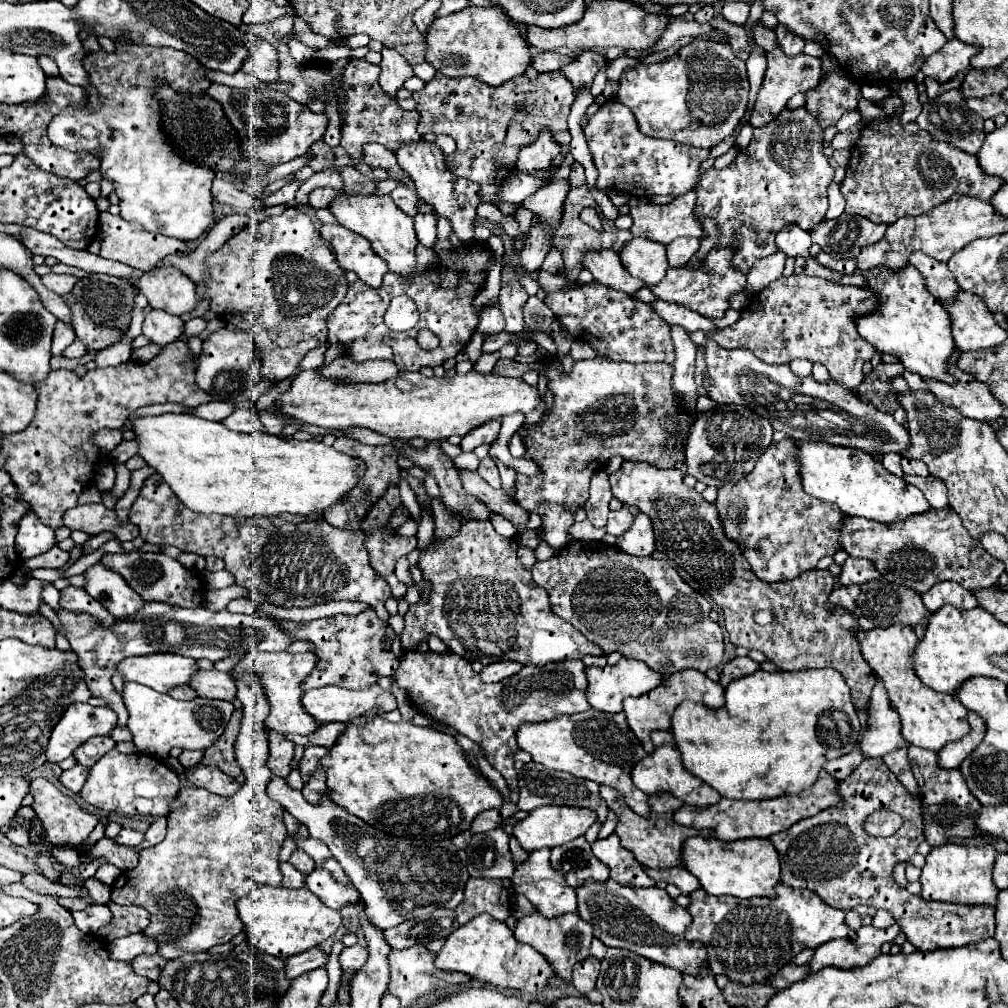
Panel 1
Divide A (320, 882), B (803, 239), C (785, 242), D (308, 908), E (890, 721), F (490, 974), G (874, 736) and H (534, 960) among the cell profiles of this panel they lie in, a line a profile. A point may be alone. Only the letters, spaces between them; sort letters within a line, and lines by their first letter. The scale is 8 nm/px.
A
B C
D
E G
F H

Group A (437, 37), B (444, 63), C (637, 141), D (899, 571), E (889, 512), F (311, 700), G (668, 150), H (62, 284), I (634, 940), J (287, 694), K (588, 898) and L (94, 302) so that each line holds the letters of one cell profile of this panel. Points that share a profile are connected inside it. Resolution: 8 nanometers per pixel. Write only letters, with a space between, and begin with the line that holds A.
A B
C G
D
E
F
H
I K
J
L

